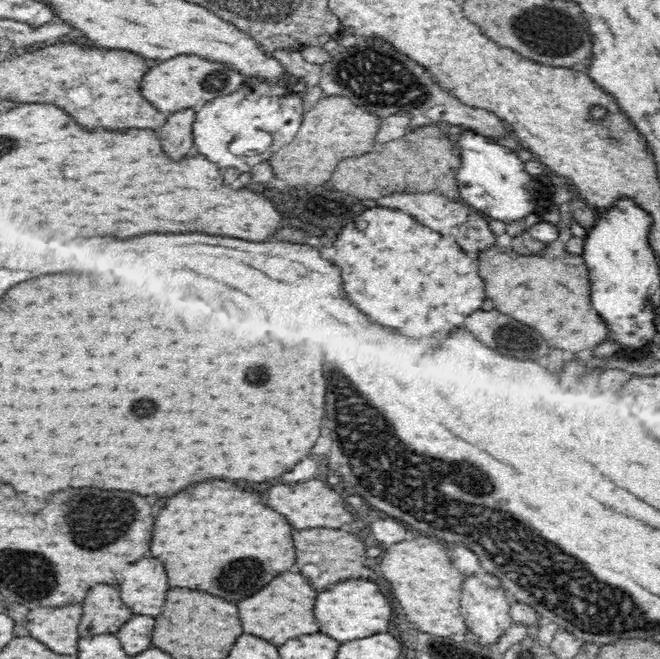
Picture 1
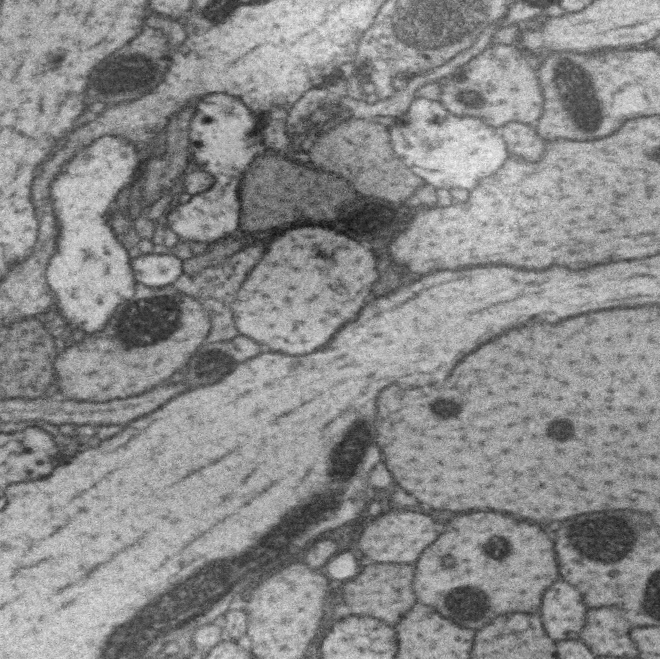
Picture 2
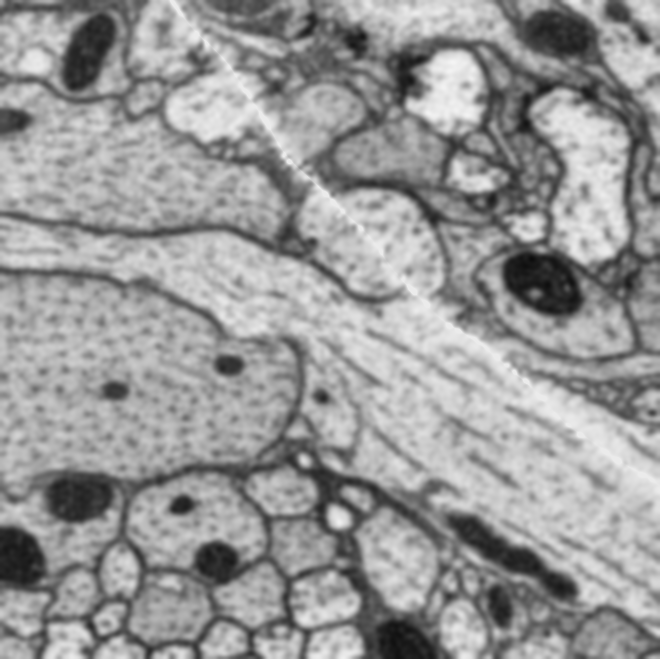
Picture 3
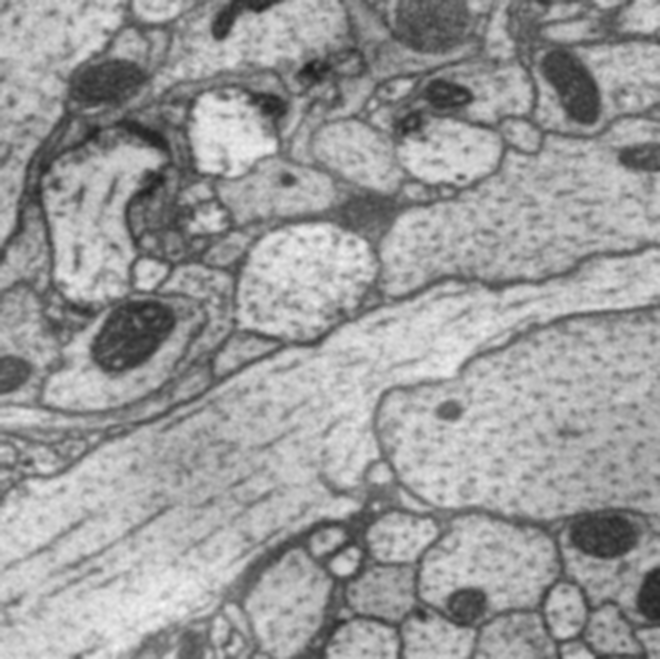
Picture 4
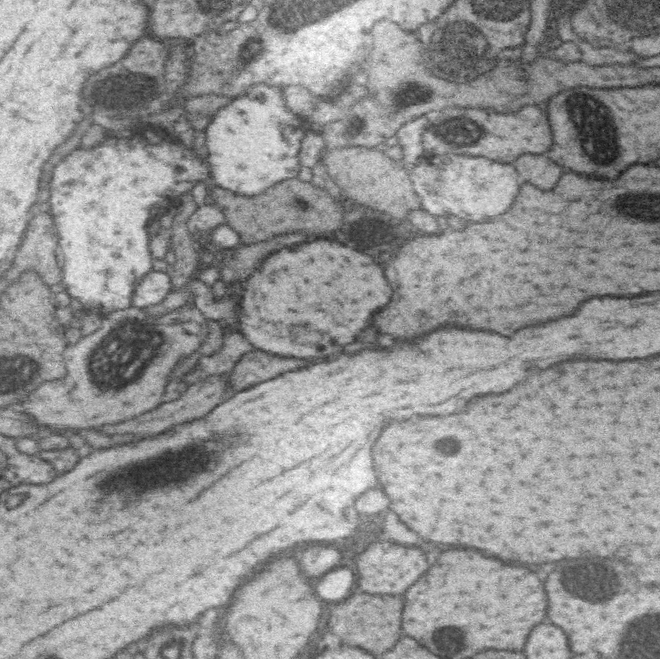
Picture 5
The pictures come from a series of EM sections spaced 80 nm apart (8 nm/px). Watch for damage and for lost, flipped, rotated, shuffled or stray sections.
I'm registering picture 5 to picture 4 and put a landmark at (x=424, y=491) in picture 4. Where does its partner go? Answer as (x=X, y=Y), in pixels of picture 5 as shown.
(x=415, y=523)

